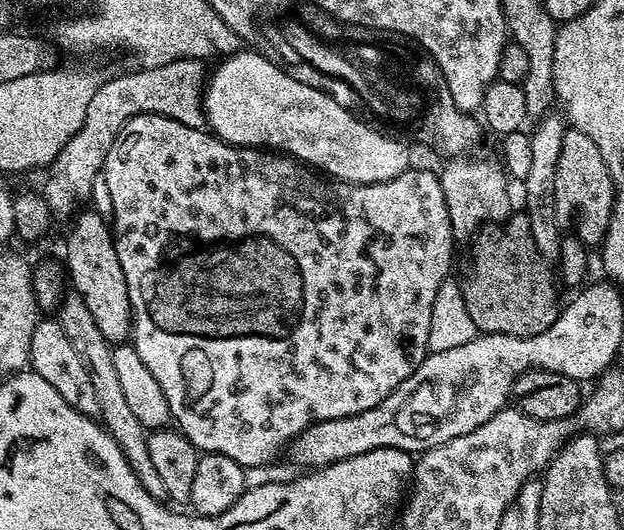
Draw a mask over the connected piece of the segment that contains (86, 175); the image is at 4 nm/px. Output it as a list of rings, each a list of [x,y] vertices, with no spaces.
[[[177,59],[168,65],[142,67],[127,75],[118,75],[107,83],[106,80],[99,82],[96,93],[92,93],[92,102],[88,104],[84,125],[80,125],[76,137],[72,137],[72,141],[60,149],[50,166],[41,172],[40,194],[55,216],[73,216],[74,199],[86,199],[93,193],[94,182],[97,179],[99,182],[106,166],[106,155],[112,149],[122,126],[132,117],[163,115],[189,127],[203,126],[204,84],[208,79],[208,71],[202,67],[205,66],[197,59]]]

